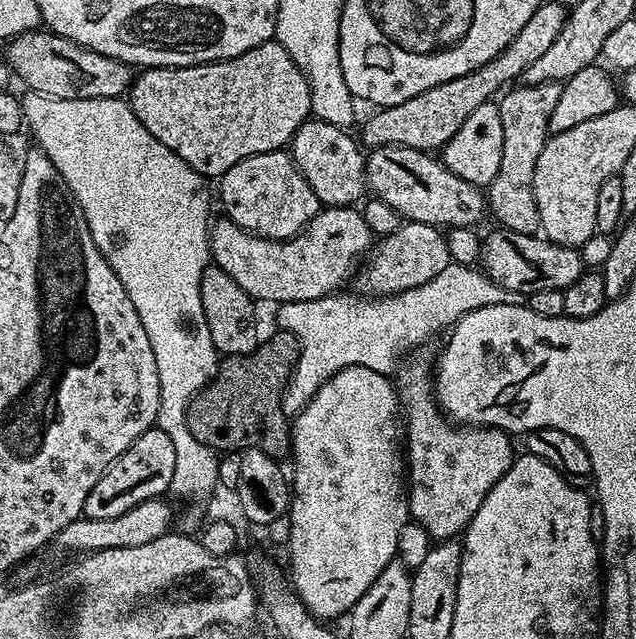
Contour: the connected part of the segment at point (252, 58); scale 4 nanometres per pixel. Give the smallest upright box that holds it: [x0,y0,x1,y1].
[127,41,311,177]

